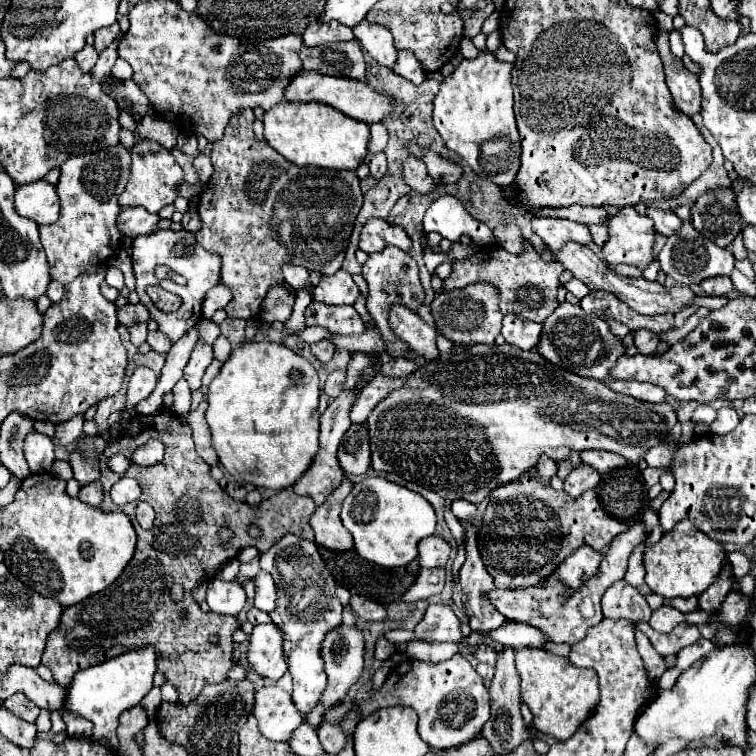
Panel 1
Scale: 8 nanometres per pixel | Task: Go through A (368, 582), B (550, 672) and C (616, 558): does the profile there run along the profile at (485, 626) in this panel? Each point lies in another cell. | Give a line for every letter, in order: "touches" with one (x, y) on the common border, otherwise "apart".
A: apart
B: apart
C: touches (494, 606)

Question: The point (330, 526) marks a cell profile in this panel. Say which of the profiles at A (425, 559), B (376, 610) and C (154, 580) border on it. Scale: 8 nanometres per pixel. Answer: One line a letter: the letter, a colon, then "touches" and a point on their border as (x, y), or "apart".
A: apart
B: apart
C: touches (310, 524)

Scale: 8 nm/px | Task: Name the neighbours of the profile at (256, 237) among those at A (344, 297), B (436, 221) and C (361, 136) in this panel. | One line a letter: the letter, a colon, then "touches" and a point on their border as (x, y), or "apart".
A: touches (333, 273)
B: apart
C: touches (304, 165)

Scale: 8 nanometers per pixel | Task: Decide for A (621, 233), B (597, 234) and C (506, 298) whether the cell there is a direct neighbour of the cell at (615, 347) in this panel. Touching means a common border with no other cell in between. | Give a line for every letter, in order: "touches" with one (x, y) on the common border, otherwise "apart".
A: apart
B: apart
C: touches (551, 313)

